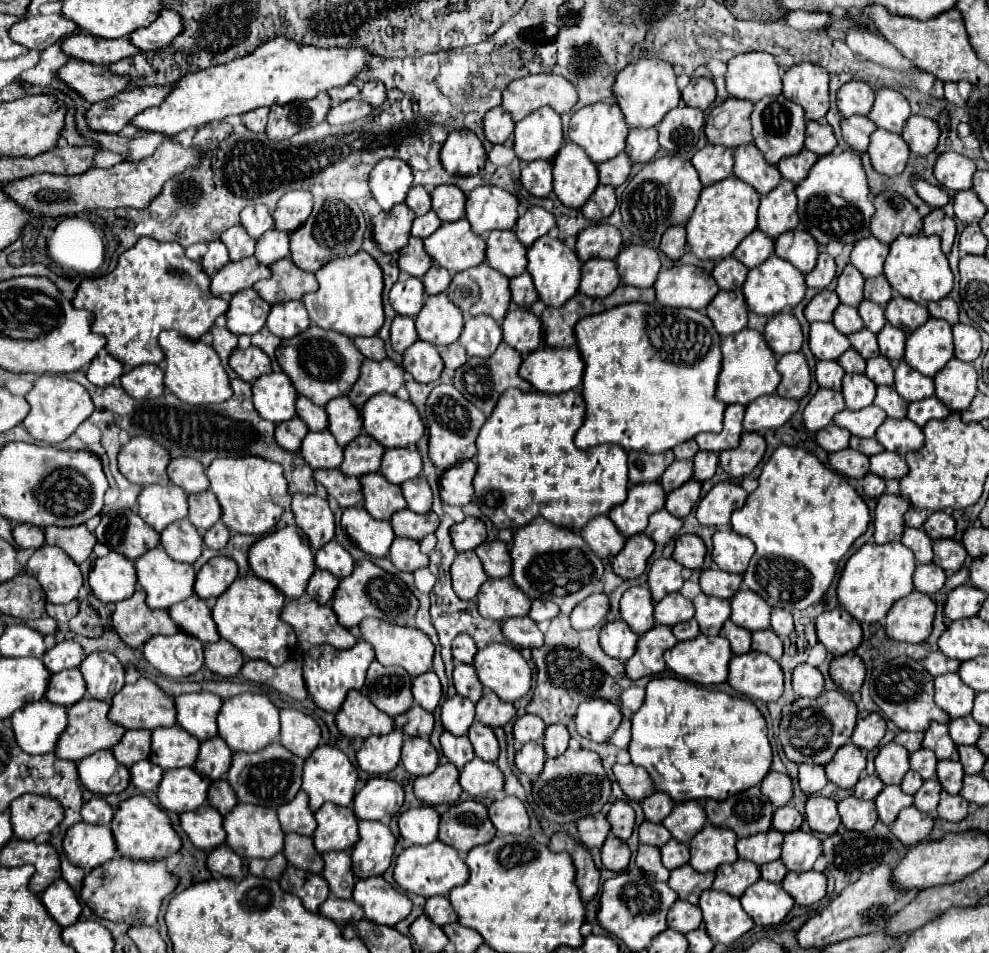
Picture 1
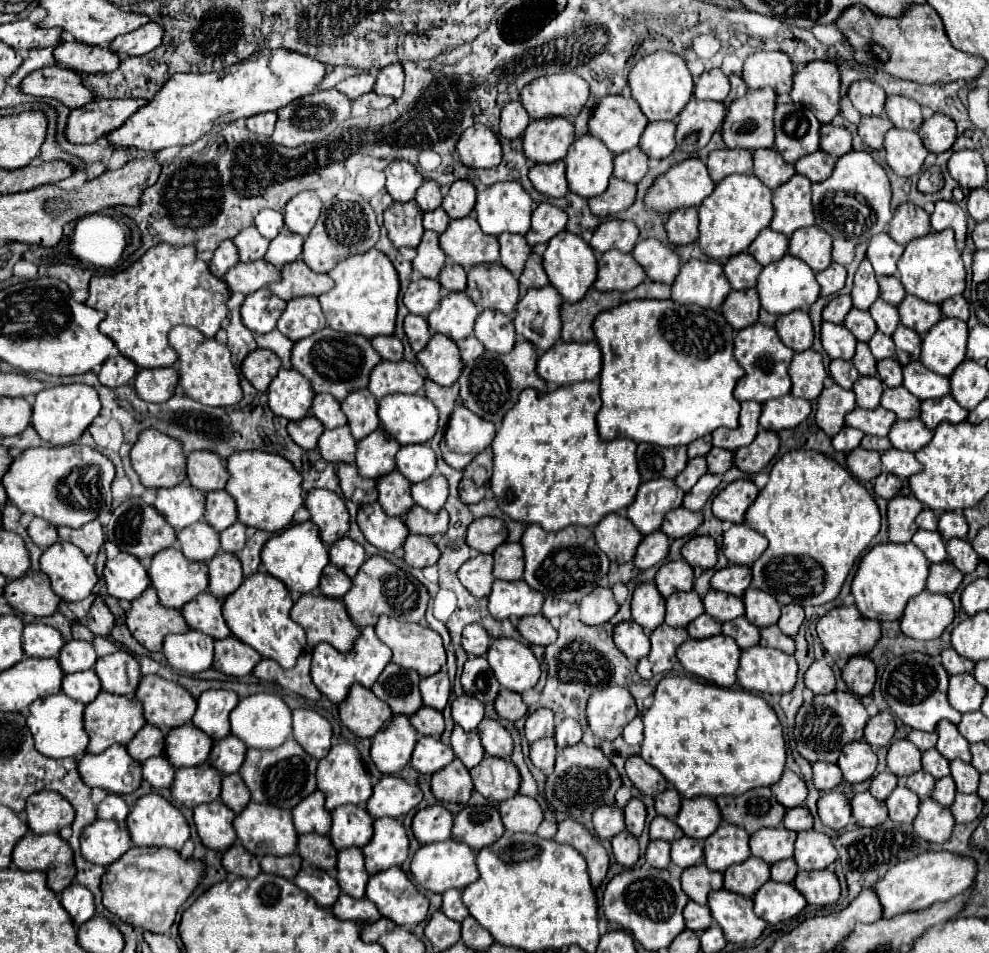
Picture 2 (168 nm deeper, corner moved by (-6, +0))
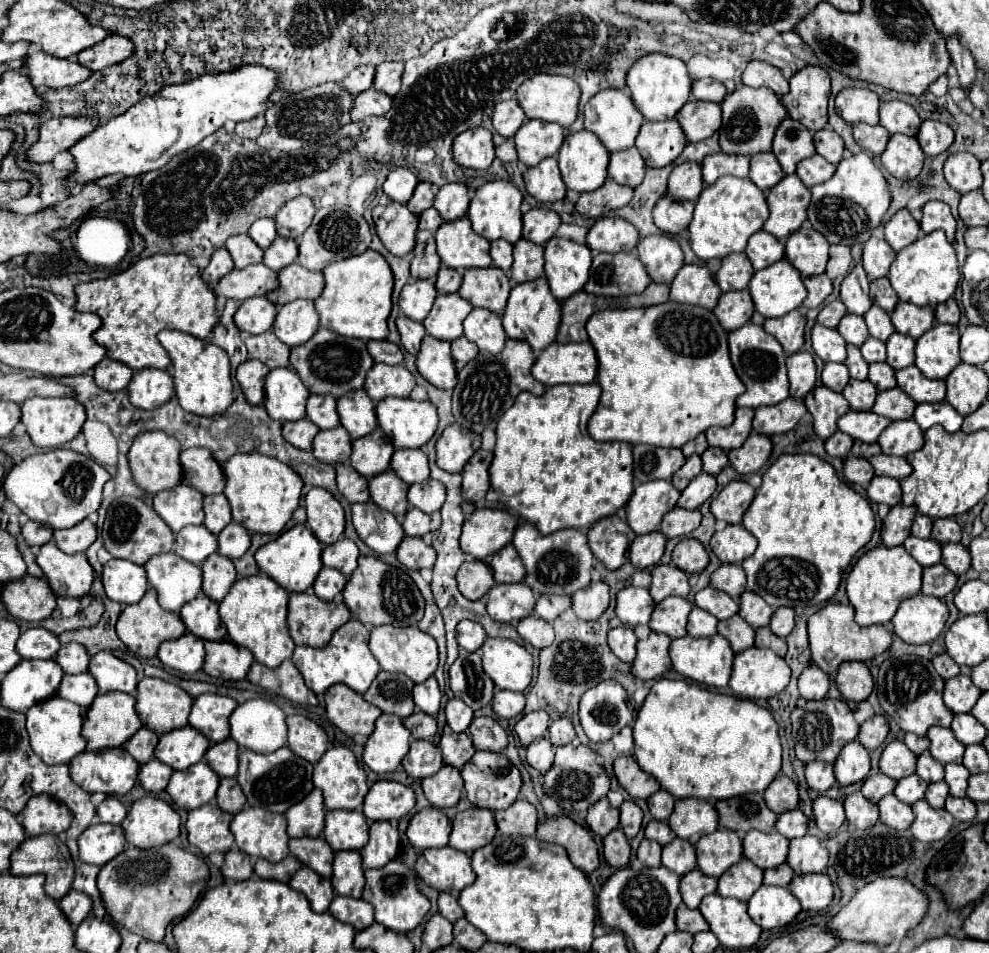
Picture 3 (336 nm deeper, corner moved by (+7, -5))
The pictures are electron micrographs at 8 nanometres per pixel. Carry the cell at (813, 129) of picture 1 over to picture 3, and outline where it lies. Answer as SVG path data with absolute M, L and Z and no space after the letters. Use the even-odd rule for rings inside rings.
M821 129L813 135L813 139L815 139L817 153L825 157L829 163L837 165L843 159L845 145L843 145L843 139L833 129Z

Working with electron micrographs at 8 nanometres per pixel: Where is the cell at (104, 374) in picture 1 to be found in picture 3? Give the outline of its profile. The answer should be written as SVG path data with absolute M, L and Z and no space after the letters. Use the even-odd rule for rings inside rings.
M105 357L97 367L95 367L95 383L97 387L105 391L121 391L129 385L133 377L133 369L129 369L123 363L117 363L109 357Z

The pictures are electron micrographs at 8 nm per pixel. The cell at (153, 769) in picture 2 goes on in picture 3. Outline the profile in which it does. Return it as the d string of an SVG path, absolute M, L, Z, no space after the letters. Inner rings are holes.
M153 757L153 759L149 759L147 763L141 765L141 769L139 769L139 783L143 785L145 791L159 793L159 791L163 791L167 787L171 775L173 775L173 769Z

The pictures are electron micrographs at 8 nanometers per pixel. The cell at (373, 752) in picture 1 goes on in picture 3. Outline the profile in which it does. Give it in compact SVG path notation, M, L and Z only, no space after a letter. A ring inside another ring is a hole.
M381 715L375 721L375 731L365 743L363 763L375 773L389 773L399 767L409 751L411 733L397 715Z

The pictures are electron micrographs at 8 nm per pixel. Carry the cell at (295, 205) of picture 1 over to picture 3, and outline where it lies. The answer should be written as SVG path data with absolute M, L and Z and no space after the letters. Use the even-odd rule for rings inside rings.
M299 195L287 201L285 207L279 209L275 223L277 223L277 233L281 237L293 237L299 241L305 233L305 229L311 225L315 215L315 205L309 197Z

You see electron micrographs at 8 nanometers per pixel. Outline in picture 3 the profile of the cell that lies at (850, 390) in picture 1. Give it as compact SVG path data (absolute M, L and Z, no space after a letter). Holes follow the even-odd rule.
M851 379L849 385L843 389L845 399L849 401L853 411L869 411L875 403L877 397L877 389L871 385L871 381L859 381L859 379Z

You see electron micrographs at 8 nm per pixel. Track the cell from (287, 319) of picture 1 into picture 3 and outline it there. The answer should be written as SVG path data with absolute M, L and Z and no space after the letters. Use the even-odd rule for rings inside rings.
M297 299L279 307L273 325L273 333L289 347L307 343L317 329L319 329L319 315L315 311L315 303L309 299Z

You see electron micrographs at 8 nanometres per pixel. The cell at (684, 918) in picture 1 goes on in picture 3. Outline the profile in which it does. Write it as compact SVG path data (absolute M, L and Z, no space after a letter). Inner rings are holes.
M685 903L679 905L677 909L677 929L679 931L689 931L689 933L701 933L707 931L709 925L705 921L705 917L701 915L699 909L689 909Z

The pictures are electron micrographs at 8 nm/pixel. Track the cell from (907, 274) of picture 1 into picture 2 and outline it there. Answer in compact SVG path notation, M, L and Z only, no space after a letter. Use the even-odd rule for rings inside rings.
M930 232L928 236L912 240L898 260L898 276L906 294L918 296L926 302L942 304L944 300L962 294L966 286L966 270L960 258L960 250L954 242L954 232Z

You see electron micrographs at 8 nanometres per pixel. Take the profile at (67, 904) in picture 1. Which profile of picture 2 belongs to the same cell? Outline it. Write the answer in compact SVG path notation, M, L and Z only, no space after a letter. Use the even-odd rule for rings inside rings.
M76 882L70 884L68 888L62 890L60 898L62 898L60 902L64 910L70 914L76 928L94 916L94 896L82 884L76 884Z

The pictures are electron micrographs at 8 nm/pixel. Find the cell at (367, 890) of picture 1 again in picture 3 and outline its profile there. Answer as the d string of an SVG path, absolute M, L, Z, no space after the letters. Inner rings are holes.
M395 859L381 869L365 871L365 879L367 879L367 885L363 889L363 899L375 907L375 921L377 923L385 925L387 929L407 933L407 931L413 931L425 919L431 903L421 893L419 885L417 885L419 877L411 867L407 867L405 863Z

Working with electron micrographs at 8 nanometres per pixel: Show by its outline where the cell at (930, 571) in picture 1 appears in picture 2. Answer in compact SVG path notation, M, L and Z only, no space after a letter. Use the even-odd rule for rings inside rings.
M950 562L930 564L930 572L928 572L928 580L926 580L926 590L950 596L960 586L962 576L964 574L958 572L958 568L954 568Z

